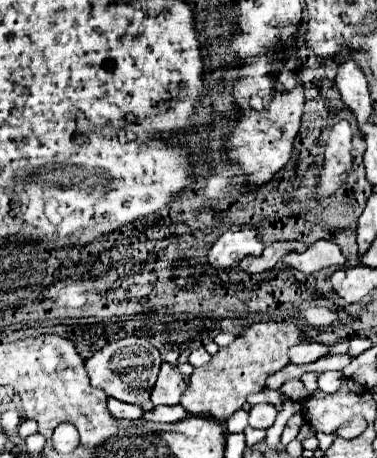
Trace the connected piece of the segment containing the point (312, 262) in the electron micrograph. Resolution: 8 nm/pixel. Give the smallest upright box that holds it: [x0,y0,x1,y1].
[284,241,346,273]

